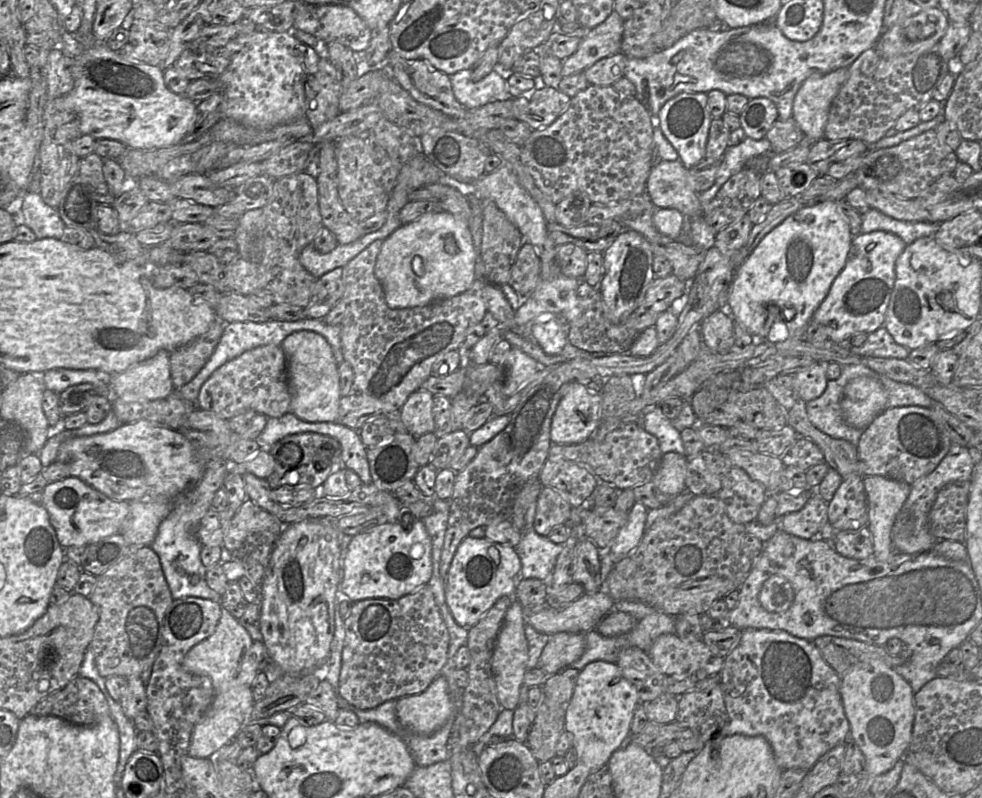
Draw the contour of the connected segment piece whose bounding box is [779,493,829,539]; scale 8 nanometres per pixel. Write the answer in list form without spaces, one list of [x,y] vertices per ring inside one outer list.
[[[814,493],[800,510],[779,519],[779,529],[803,539],[820,534],[827,522],[828,503]]]

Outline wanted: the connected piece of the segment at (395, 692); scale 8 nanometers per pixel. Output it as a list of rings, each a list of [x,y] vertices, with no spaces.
[[[428,585],[396,600],[354,602],[344,628],[339,693],[359,709],[420,694],[440,675],[447,660],[449,633]]]

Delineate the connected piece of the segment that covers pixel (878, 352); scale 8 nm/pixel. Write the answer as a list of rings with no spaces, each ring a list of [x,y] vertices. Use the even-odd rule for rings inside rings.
[[[884,326],[869,333],[864,344],[859,347],[852,346],[850,339],[845,339],[838,344],[857,355],[867,357],[907,360],[910,353],[910,349],[898,344]]]

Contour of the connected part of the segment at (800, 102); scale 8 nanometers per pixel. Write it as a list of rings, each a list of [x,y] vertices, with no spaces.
[[[839,68],[825,75],[810,77],[795,95],[792,119],[810,142],[823,138],[831,104],[848,79],[848,71],[848,68]]]

